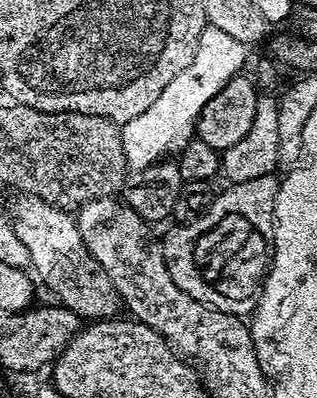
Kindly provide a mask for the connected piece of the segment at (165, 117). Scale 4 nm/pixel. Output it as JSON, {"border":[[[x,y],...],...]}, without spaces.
{"border":[[[208,25],[201,31],[193,63],[188,69],[176,75],[177,103],[175,101],[169,103],[161,95],[159,111],[155,109],[155,121],[159,121],[159,131],[155,133],[155,153],[159,159],[166,158],[172,152],[173,141],[182,147],[196,136],[199,116],[205,103],[209,103],[209,99],[213,99],[213,95],[217,95],[217,91],[221,91],[225,83],[229,83],[229,79],[238,77],[244,72],[243,64],[247,61],[247,53],[249,53],[248,46],[237,43],[233,35],[225,35],[225,31],[217,27]]]}

